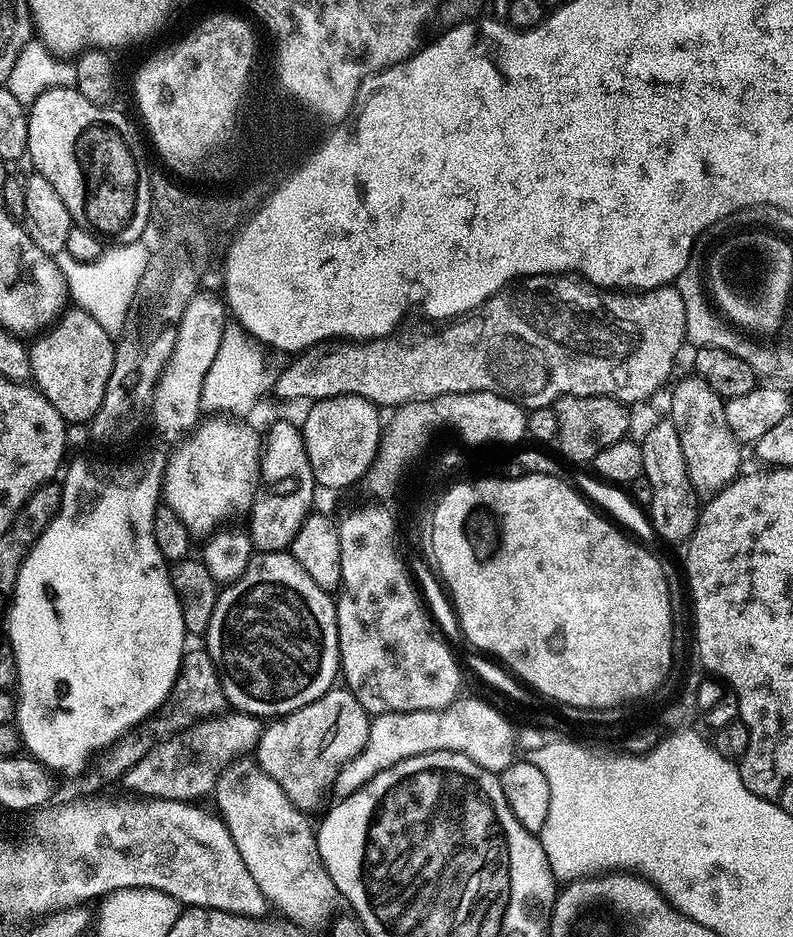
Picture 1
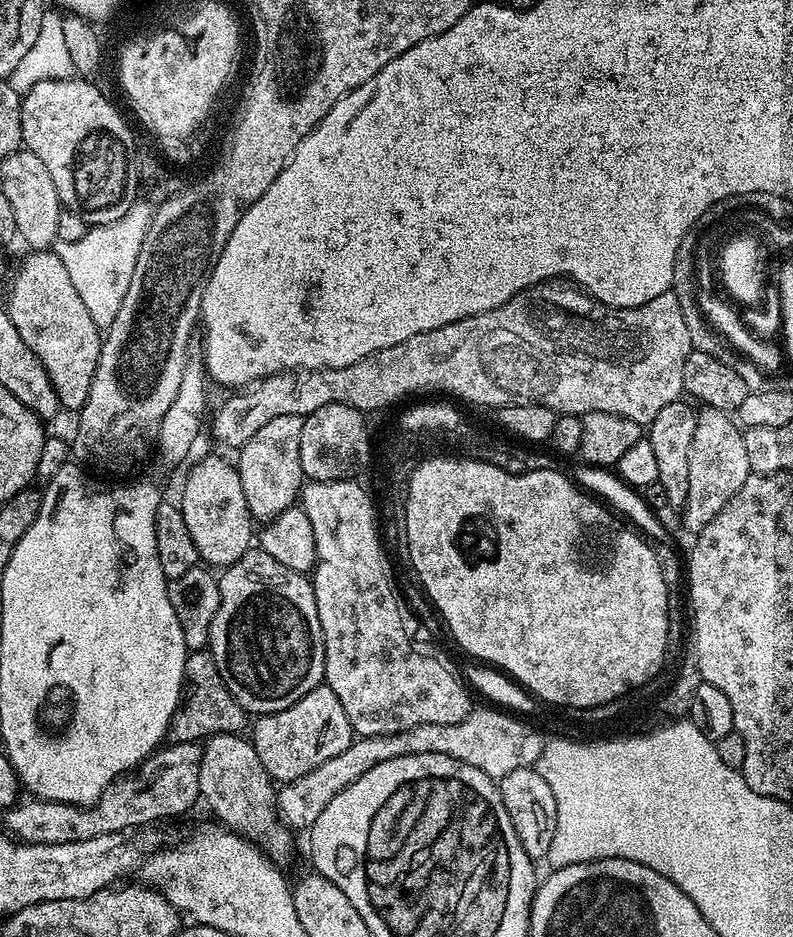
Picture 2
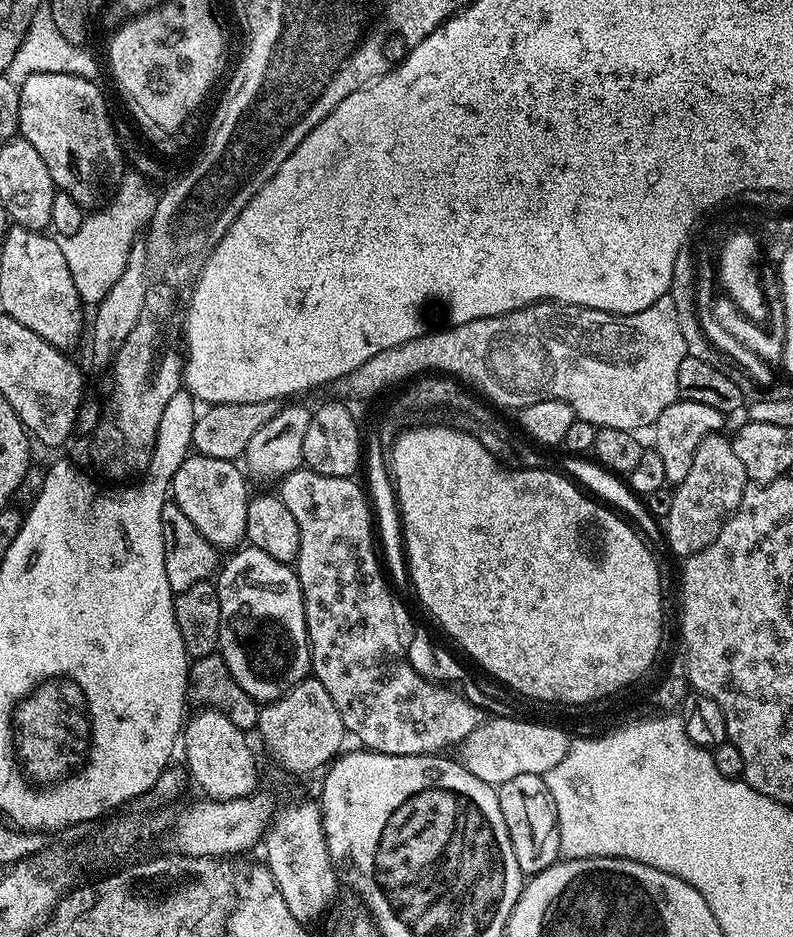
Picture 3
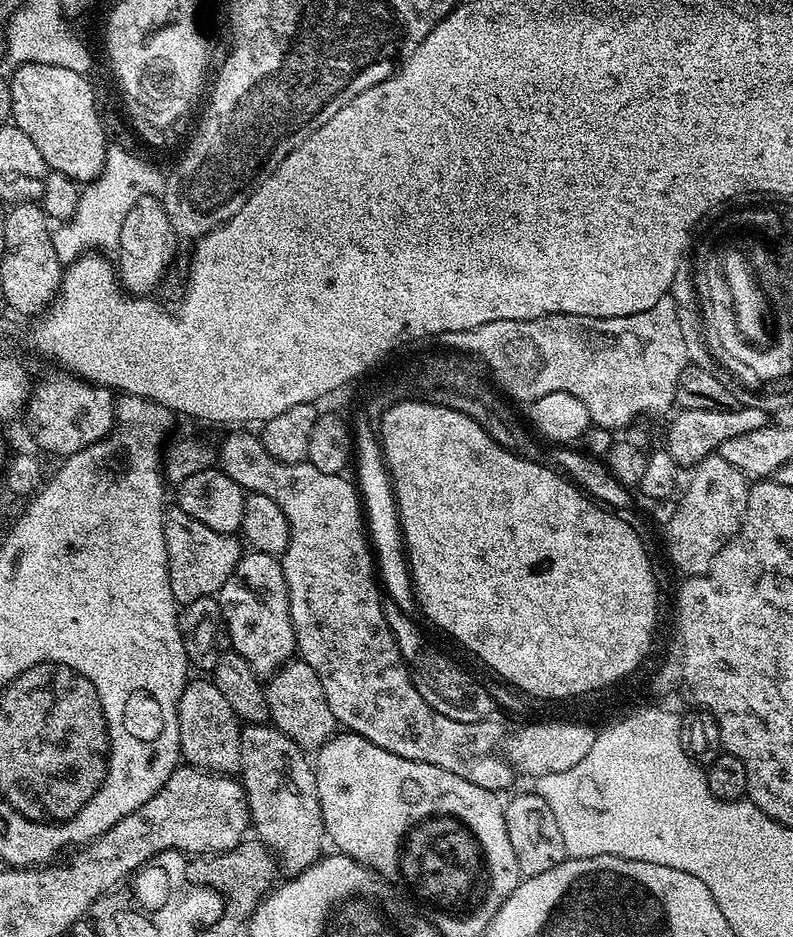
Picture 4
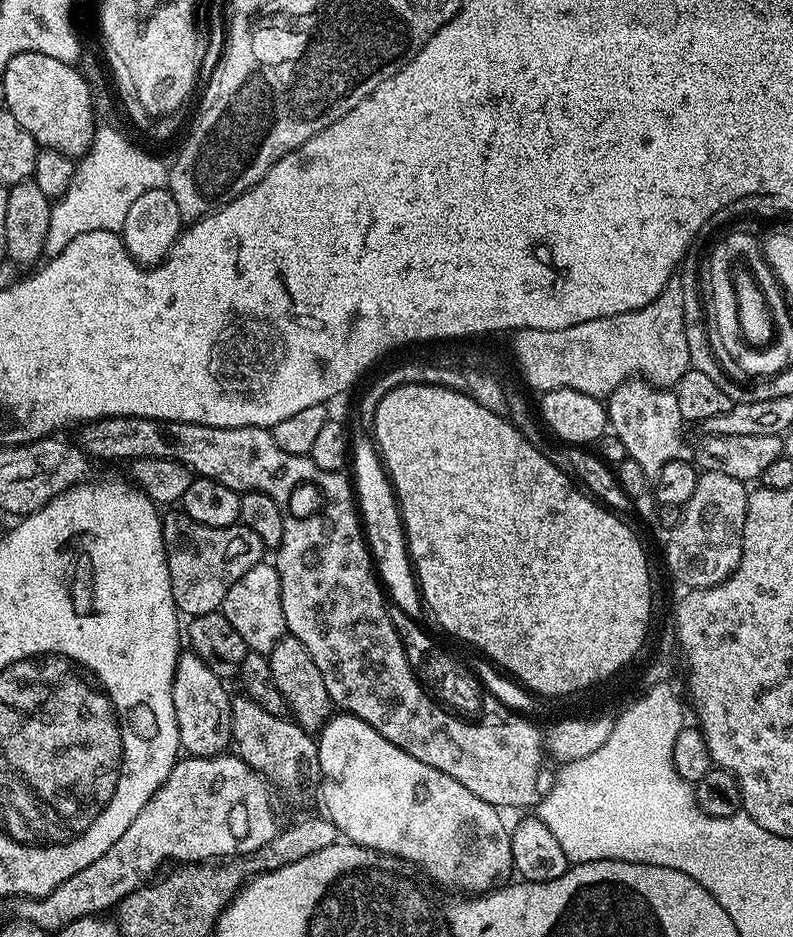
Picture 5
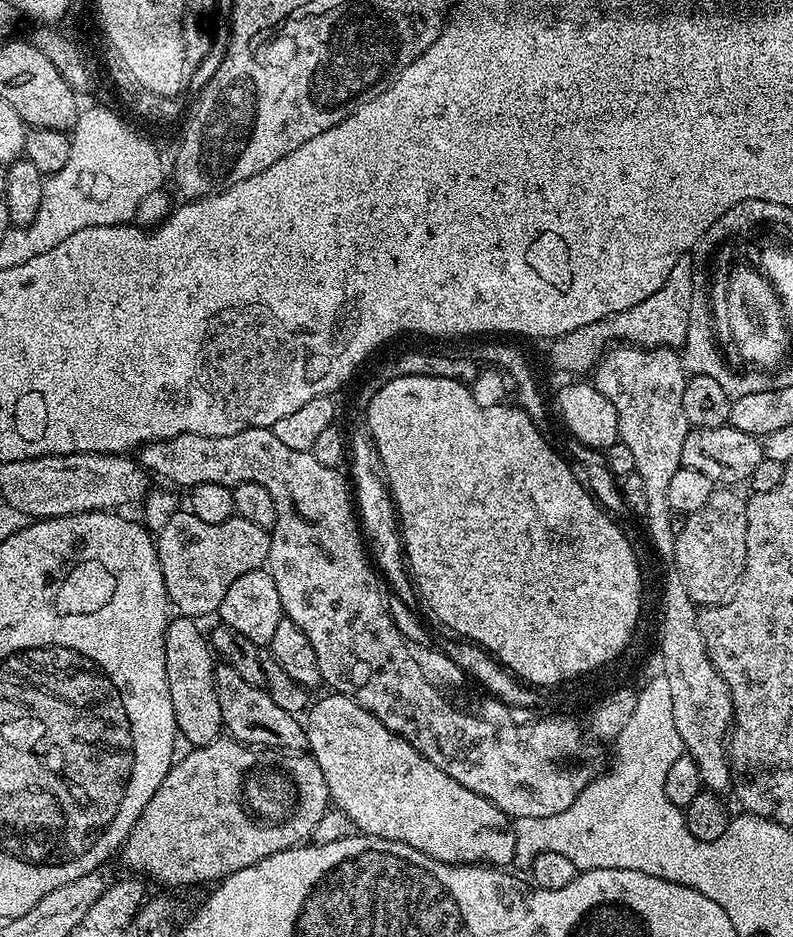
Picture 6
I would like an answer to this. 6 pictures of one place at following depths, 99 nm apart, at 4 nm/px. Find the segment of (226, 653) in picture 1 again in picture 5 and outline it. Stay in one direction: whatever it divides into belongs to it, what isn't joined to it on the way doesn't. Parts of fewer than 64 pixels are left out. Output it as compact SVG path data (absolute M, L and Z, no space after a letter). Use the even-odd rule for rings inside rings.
M261 562L250 566L230 590L226 590L226 598L222 605L224 617L242 634L242 642L254 652L269 653L272 647L286 634L284 615L282 614L282 586L278 578L275 563Z

